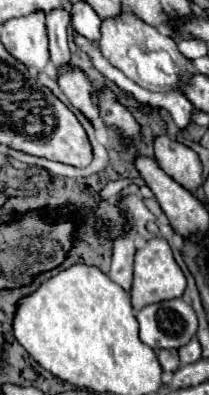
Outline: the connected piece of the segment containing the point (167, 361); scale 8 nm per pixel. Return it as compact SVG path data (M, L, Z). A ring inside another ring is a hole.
M160 349L160 351L156 351L156 355L158 355L158 361L160 361L164 373L174 373L178 369L180 361L178 361L176 349Z

